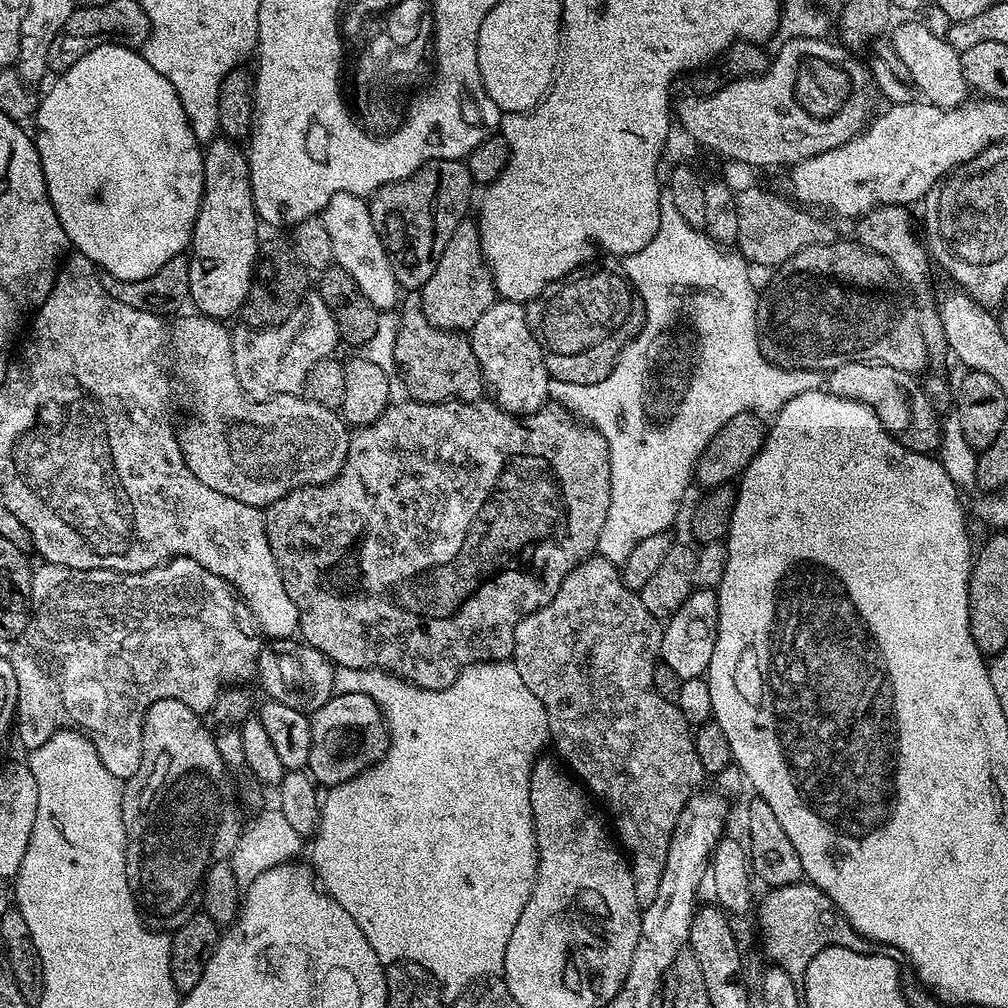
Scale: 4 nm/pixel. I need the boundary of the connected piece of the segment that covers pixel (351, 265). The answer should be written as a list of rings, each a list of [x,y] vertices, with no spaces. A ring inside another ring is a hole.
[[[339,192],[334,194],[334,198],[330,198],[330,202],[326,202],[322,219],[326,234],[330,234],[333,261],[339,268],[346,270],[346,274],[350,274],[354,282],[358,282],[358,286],[375,308],[392,310],[396,304],[398,285],[386,250],[378,238],[378,230],[374,230],[367,203],[349,192]]]

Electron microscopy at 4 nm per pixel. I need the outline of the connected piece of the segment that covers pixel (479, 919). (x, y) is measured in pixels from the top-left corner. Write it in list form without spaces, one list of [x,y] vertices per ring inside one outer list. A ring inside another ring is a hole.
[[[493,662],[491,664],[471,664],[469,668],[461,671],[460,677],[448,688],[438,690],[426,690],[425,688],[417,688],[416,685],[408,683],[404,678],[394,674],[391,676],[388,672],[379,672],[379,667],[371,668],[336,668],[336,692],[357,692],[358,694],[366,694],[370,698],[374,698],[374,702],[380,707],[380,713],[384,716],[384,721],[388,723],[388,734],[390,743],[388,752],[384,759],[378,764],[367,768],[362,774],[358,774],[350,782],[339,784],[333,788],[327,789],[326,795],[323,797],[320,806],[320,820],[318,835],[315,837],[316,845],[312,848],[312,860],[314,872],[322,881],[323,887],[333,900],[337,900],[350,914],[350,918],[354,918],[354,922],[358,922],[358,930],[362,930],[362,934],[366,934],[366,942],[370,942],[370,946],[374,950],[374,954],[381,962],[391,962],[393,960],[412,960],[416,964],[420,964],[426,969],[428,975],[445,993],[449,992],[449,997],[455,998],[465,991],[473,982],[483,981],[485,978],[492,978],[503,969],[504,955],[506,954],[506,946],[510,942],[510,934],[514,930],[514,926],[518,922],[518,918],[524,912],[524,908],[528,905],[528,900],[532,897],[532,887],[536,885],[536,866],[538,863],[538,851],[536,846],[536,819],[532,813],[532,770],[541,755],[540,752],[550,740],[550,721],[548,719],[548,711],[544,708],[544,704],[534,694],[534,690],[530,690],[530,686],[526,686],[526,682],[522,682],[522,674],[518,674],[515,663],[512,662]]]

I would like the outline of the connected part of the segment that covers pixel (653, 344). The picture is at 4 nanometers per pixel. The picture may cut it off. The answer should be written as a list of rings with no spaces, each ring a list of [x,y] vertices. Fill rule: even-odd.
[[[664,198],[660,202],[660,226],[652,241],[642,250],[623,257],[622,260],[623,275],[636,289],[639,299],[644,302],[646,313],[644,328],[622,349],[616,359],[616,365],[612,367],[612,373],[606,379],[593,383],[596,392],[600,392],[600,396],[604,396],[604,412],[596,412],[596,418],[590,422],[591,427],[595,428],[597,432],[601,432],[604,429],[604,420],[608,420],[608,432],[616,432],[616,440],[604,440],[608,447],[608,461],[610,462],[610,510],[606,514],[606,526],[602,526],[598,552],[599,555],[606,557],[617,566],[623,565],[624,560],[630,558],[634,546],[638,546],[638,542],[642,542],[642,538],[650,538],[650,534],[667,532],[673,527],[672,523],[677,523],[677,513],[673,509],[672,512],[668,509],[668,500],[680,502],[685,499],[684,491],[688,488],[688,479],[689,482],[693,479],[697,460],[706,450],[707,444],[724,429],[726,422],[730,422],[735,416],[741,416],[743,412],[760,410],[756,408],[779,409],[785,402],[793,400],[798,394],[819,389],[822,384],[822,376],[819,371],[791,366],[779,368],[778,365],[771,364],[760,353],[758,292],[752,289],[752,280],[748,277],[750,265],[739,251],[723,252],[712,239],[713,237],[708,232],[688,225],[675,208],[675,202],[671,198]],[[620,428],[628,428],[628,432],[632,432],[632,436],[624,436],[624,432],[620,432]]]

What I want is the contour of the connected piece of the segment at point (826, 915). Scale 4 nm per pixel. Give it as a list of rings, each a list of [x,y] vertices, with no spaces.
[[[801,882],[786,888],[771,889],[767,894],[768,901],[760,916],[760,924],[764,927],[764,952],[781,972],[800,978],[812,959],[824,948],[835,946],[860,950],[865,947],[865,937],[844,919],[835,902],[813,884]]]

